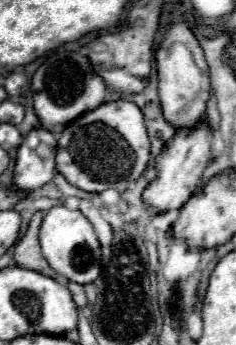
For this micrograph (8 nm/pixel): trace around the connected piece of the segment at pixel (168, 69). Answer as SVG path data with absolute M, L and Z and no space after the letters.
M177 20L167 28L155 58L157 58L157 72L159 72L159 100L161 100L165 120L175 128L197 126L205 118L205 108L211 94L209 68L197 38L193 36L193 32L183 20Z

